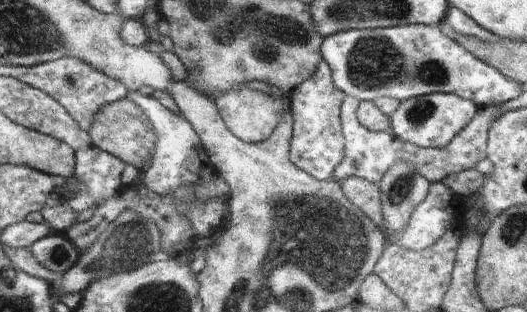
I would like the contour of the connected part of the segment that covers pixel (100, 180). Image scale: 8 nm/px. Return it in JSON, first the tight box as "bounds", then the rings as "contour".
{"bounds":[69,147,121,217],"contour":[[[93,147],[86,150],[75,150],[74,155],[77,159],[76,170],[72,177],[75,181],[75,187],[80,182],[85,184],[85,191],[77,191],[69,197],[69,205],[82,217],[87,217],[101,202],[107,201],[115,195],[115,191],[121,185],[121,177],[115,175],[115,157],[111,155],[93,155]]]}

